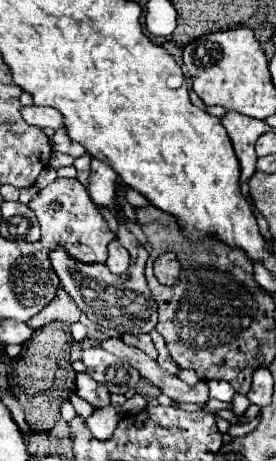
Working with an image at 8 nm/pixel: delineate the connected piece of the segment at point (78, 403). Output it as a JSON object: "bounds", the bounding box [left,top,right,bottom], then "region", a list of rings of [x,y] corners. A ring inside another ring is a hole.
{"bounds":[70,391,94,419],"region":[[[76,391],[70,393],[70,402],[73,404],[76,414],[82,418],[87,419],[94,411],[93,407],[80,398]]]}

